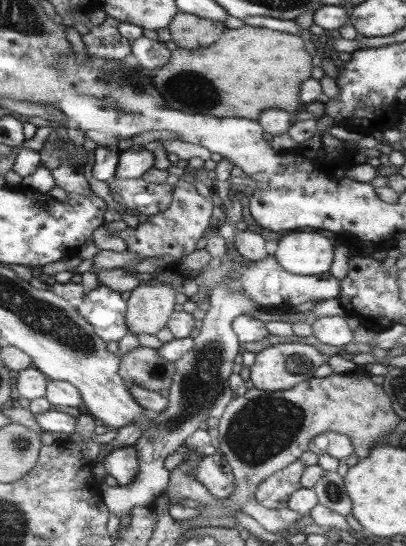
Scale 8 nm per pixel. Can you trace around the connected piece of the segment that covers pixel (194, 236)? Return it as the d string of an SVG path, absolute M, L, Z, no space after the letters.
M178 180L171 186L172 198L166 210L148 216L135 228L125 227L116 236L126 243L128 252L138 254L139 258L154 258L154 256L172 256L181 260L187 254L196 250L198 238L202 238L204 228L210 224L210 210L212 205L206 198L200 198L192 183Z

